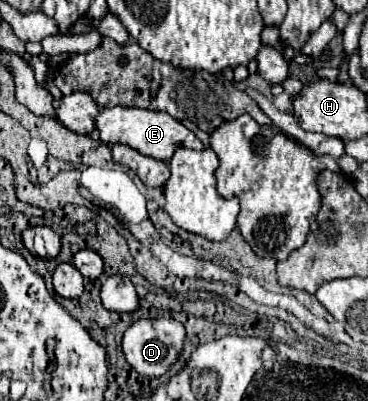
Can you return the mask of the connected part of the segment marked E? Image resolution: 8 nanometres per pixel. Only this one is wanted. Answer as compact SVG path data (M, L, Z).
M114 106L114 108L102 108L96 116L96 130L100 134L100 140L104 144L126 144L138 152L142 152L144 156L152 156L156 160L164 160L168 162L170 156L174 154L174 150L178 146L186 146L186 148L202 148L204 144L194 136L194 132L190 132L188 128L184 128L176 118L172 118L166 112L154 112L154 110L144 110L144 108L126 108L126 106Z

